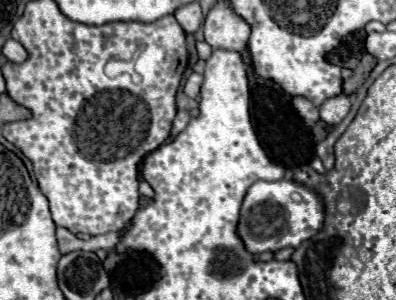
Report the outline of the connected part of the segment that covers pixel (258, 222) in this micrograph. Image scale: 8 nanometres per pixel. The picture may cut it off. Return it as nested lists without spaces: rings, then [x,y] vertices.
[[[292,179],[256,181],[248,189],[244,205],[240,209],[238,233],[246,243],[246,249],[250,253],[260,255],[264,251],[298,247],[302,241],[316,235],[322,223],[324,223],[324,201],[320,199],[320,193]]]

